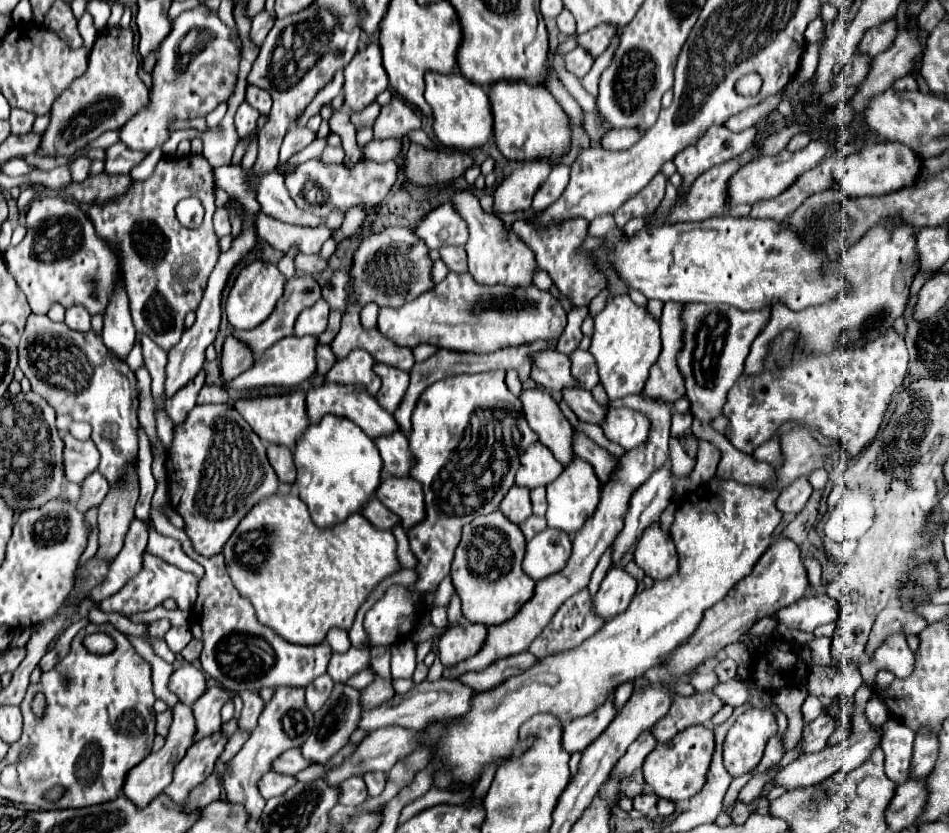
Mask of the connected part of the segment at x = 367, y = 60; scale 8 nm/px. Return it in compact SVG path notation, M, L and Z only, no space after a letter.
M378 41L358 51L344 73L346 107L350 111L358 111L370 105L376 99L376 95L388 87L388 77L382 69L382 53L378 49Z

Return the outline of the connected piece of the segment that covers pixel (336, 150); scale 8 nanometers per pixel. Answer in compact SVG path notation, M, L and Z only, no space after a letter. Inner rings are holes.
M326 146L326 149L324 149L324 153L320 155L320 159L322 159L324 163L342 163L344 157L345 152L342 146L338 147Z

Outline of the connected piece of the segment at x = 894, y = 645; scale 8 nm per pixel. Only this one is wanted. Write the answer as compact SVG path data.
M902 633L890 635L874 653L874 661L866 662L859 668L865 684L870 685L881 669L892 671L896 677L910 677L914 671L914 653L910 651Z

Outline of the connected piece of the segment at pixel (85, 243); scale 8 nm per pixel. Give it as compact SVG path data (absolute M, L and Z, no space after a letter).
M62 197L34 199L28 205L26 237L22 239L20 245L8 247L8 251L4 253L4 261L6 261L8 271L16 279L18 287L26 293L32 313L40 313L40 315L46 315L52 303L62 303L64 307L72 307L72 305L80 303L92 315L102 313L108 305L114 283L120 277L116 255L110 249L106 249L106 245L98 239L98 235L94 231L94 225L90 223L90 217L86 215L84 207L80 207L78 203L66 201Z

